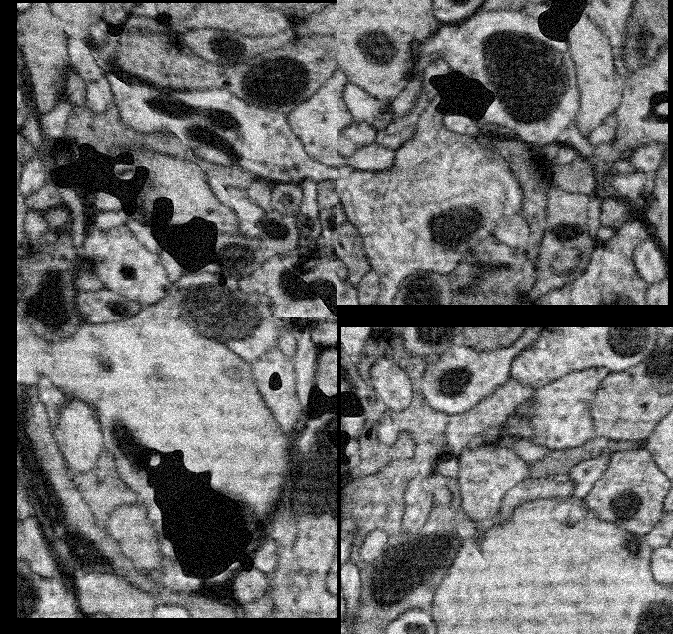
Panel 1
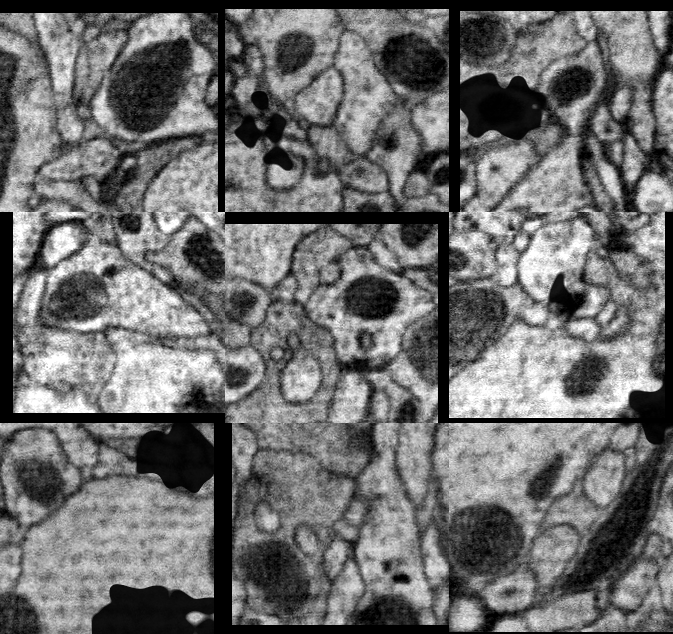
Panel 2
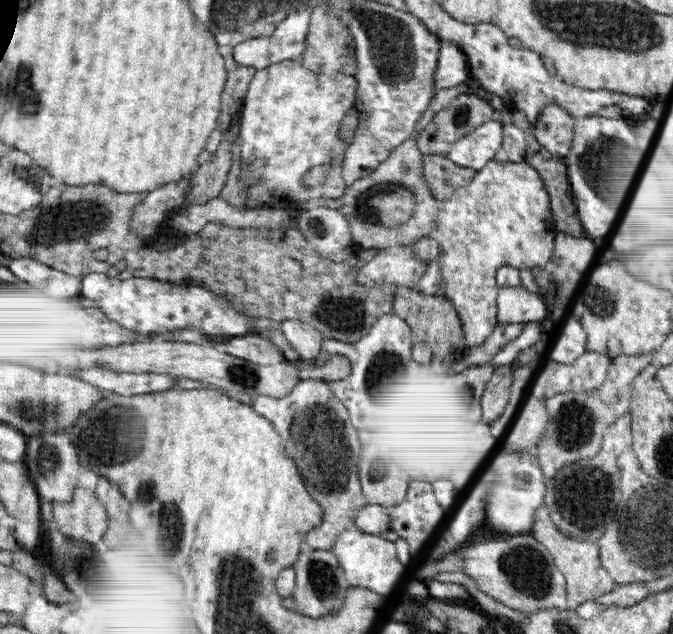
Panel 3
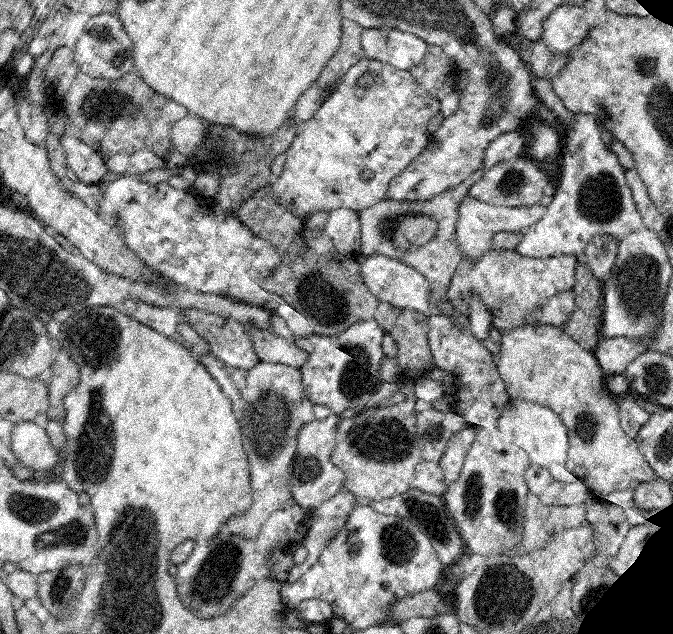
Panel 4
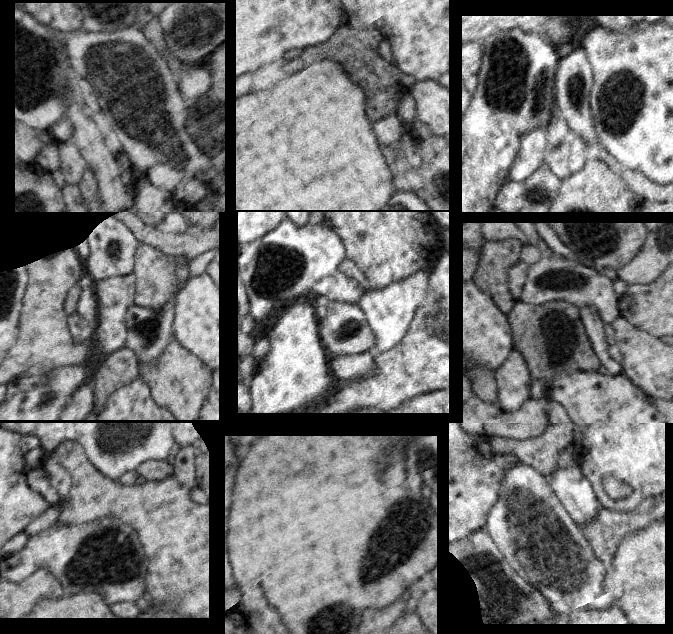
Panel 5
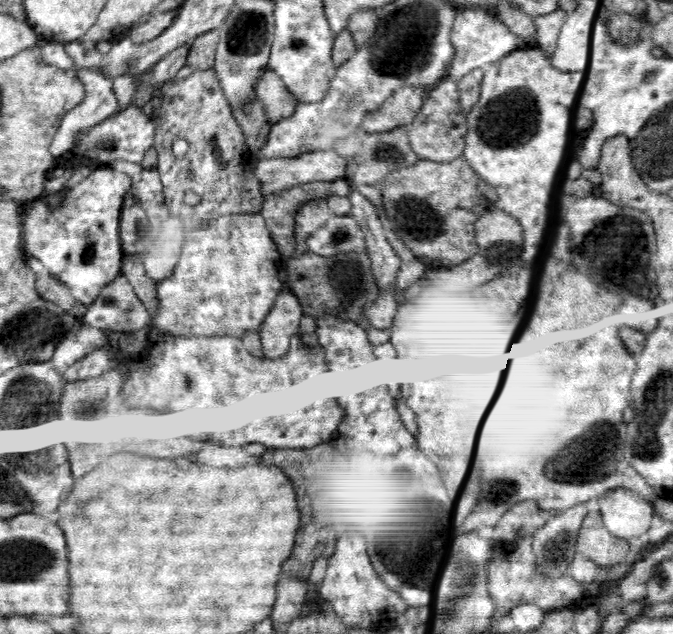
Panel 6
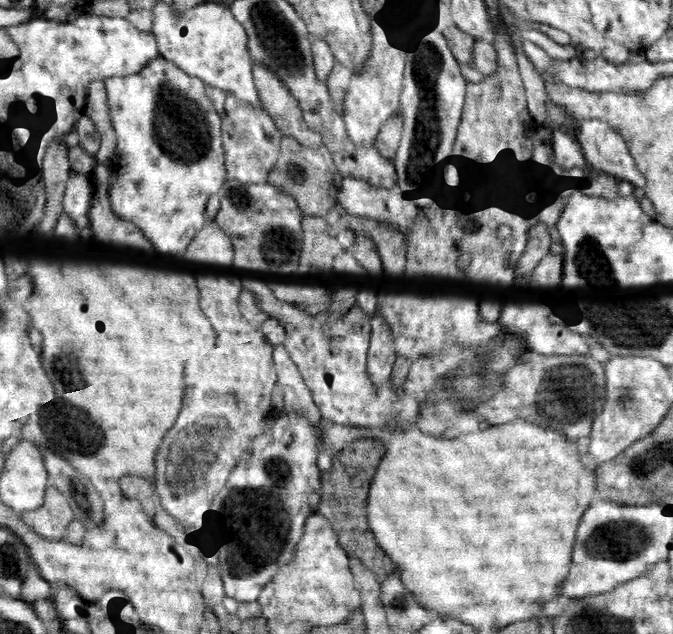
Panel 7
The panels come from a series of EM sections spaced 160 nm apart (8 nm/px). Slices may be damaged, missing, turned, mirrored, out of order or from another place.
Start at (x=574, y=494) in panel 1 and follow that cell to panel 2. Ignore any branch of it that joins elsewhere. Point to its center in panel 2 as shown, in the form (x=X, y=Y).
(x=32, y=404)

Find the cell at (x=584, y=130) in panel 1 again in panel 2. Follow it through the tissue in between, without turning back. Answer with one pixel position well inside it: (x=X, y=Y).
(x=96, y=58)

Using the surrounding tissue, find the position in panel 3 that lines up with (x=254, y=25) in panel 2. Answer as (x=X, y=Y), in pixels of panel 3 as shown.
(x=628, y=272)

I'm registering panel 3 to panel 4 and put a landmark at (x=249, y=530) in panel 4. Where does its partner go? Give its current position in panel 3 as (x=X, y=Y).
(x=344, y=551)

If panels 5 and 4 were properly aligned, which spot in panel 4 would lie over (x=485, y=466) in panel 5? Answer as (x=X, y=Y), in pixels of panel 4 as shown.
(x=495, y=29)

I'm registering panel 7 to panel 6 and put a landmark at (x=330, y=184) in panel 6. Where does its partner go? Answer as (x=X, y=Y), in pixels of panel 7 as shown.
(x=349, y=229)

